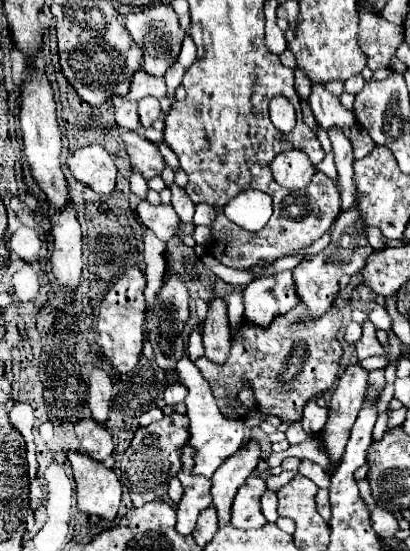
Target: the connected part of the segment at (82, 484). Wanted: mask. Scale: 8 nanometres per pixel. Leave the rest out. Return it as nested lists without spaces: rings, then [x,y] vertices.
[[[69,452],[69,462],[73,470],[73,478],[77,484],[77,508],[83,514],[95,514],[103,520],[115,520],[121,500],[121,482],[117,480],[115,472],[111,468],[105,468],[103,464],[97,464],[95,460],[89,460],[89,456],[81,452]]]

